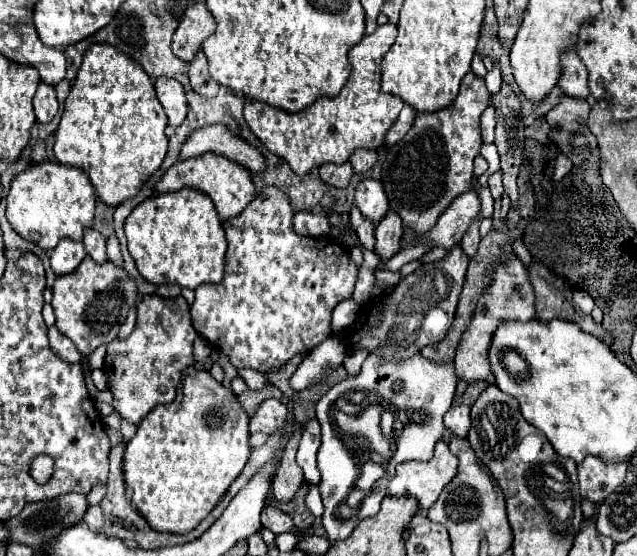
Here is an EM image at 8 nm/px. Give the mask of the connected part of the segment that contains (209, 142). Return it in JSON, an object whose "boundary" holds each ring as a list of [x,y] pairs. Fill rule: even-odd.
{"boundary":[[[223,123],[195,129],[183,143],[179,161],[203,155],[207,151],[225,155],[225,157],[241,163],[243,167],[247,167],[251,173],[263,173],[263,155],[247,141],[233,135],[231,129],[227,129],[227,125],[223,125]]]}

